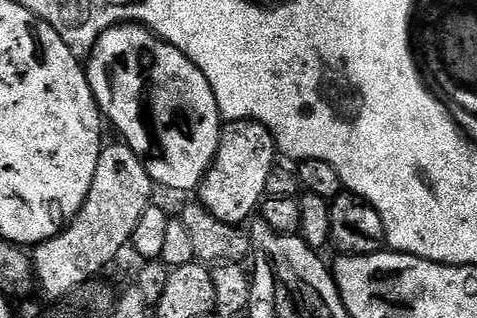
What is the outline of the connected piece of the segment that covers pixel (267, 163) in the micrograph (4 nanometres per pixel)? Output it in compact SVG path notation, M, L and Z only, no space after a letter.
M246 119L222 124L217 154L199 186L199 203L220 221L228 225L244 226L244 221L248 222L254 216L252 213L262 208L267 179L278 161L277 144L263 123Z

